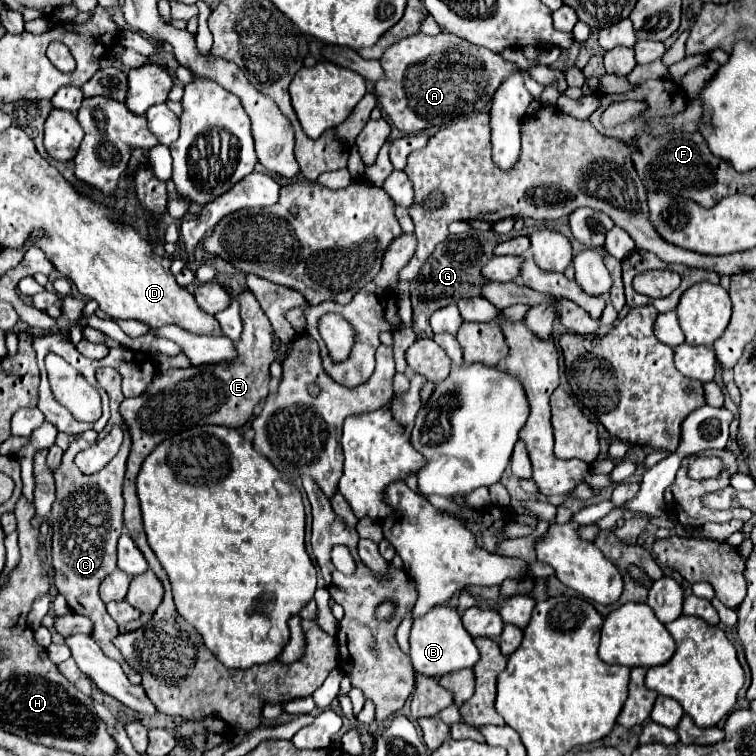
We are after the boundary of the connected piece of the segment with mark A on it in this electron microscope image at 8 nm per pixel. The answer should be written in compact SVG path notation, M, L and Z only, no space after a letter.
M419 32L385 50L379 62L385 76L375 82L373 92L391 124L407 134L485 110L501 82L511 72L521 72L499 54L471 46L471 42L449 32L439 32L437 36Z

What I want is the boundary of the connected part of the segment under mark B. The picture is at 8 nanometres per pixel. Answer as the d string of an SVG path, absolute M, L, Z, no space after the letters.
M441 604L431 608L427 614L413 620L411 636L409 636L409 658L417 672L441 678L443 674L461 670L461 668L473 668L479 660L477 646L473 644L473 638L461 624L461 616L453 606Z

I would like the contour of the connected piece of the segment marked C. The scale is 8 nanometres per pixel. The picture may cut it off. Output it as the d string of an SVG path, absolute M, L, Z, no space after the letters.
M125 430L125 440L117 456L99 472L85 478L79 468L73 464L71 452L63 452L61 466L53 472L57 500L51 510L51 528L53 528L53 568L55 568L55 586L59 594L65 596L69 608L77 614L83 614L95 622L93 638L107 658L117 660L123 666L123 672L133 684L141 684L139 674L123 662L123 656L113 646L117 622L107 614L103 600L99 598L101 580L117 568L117 540L123 528L123 478L125 462L131 450L131 434Z

